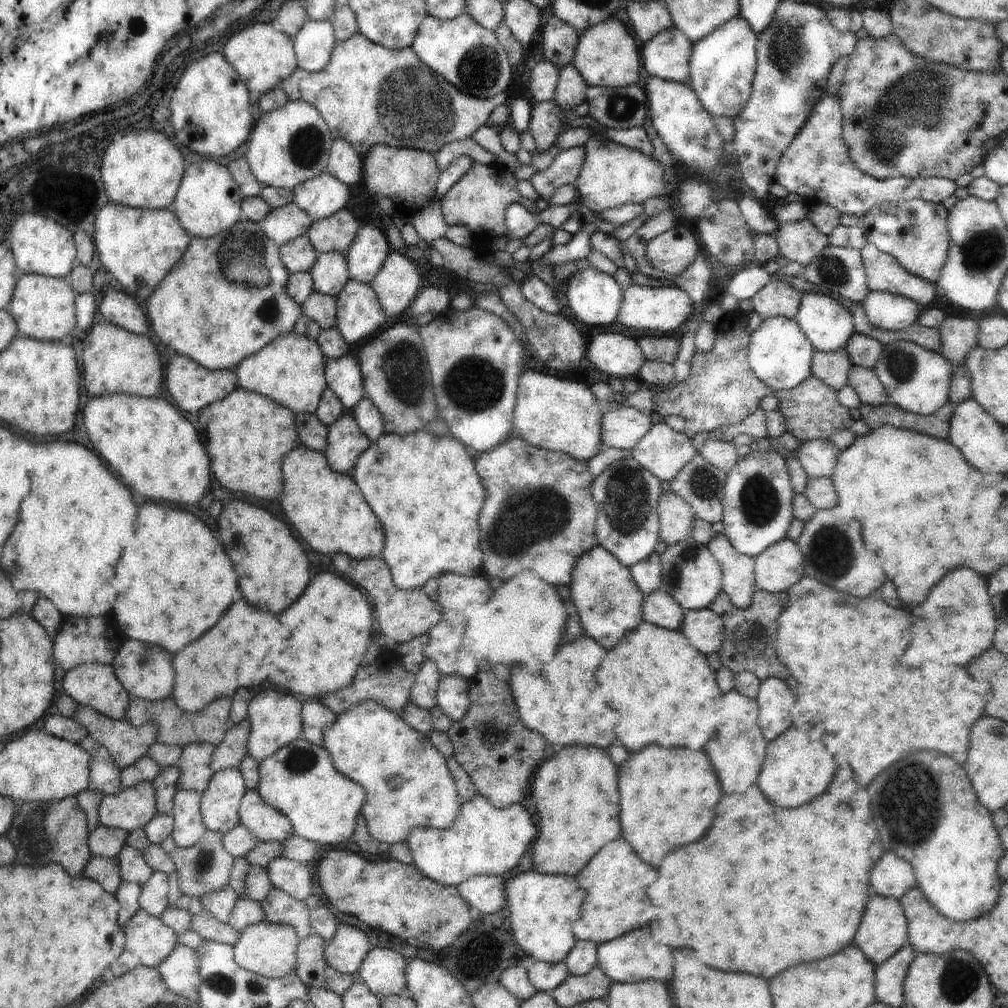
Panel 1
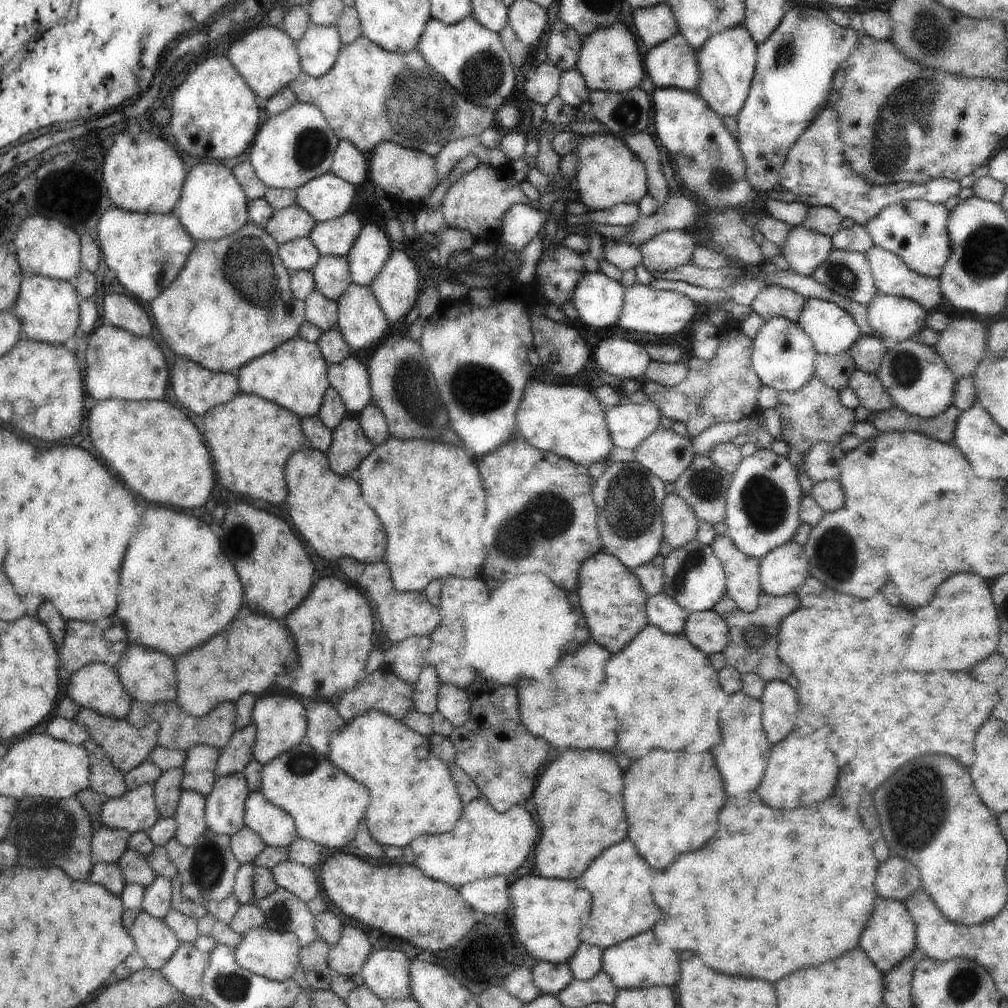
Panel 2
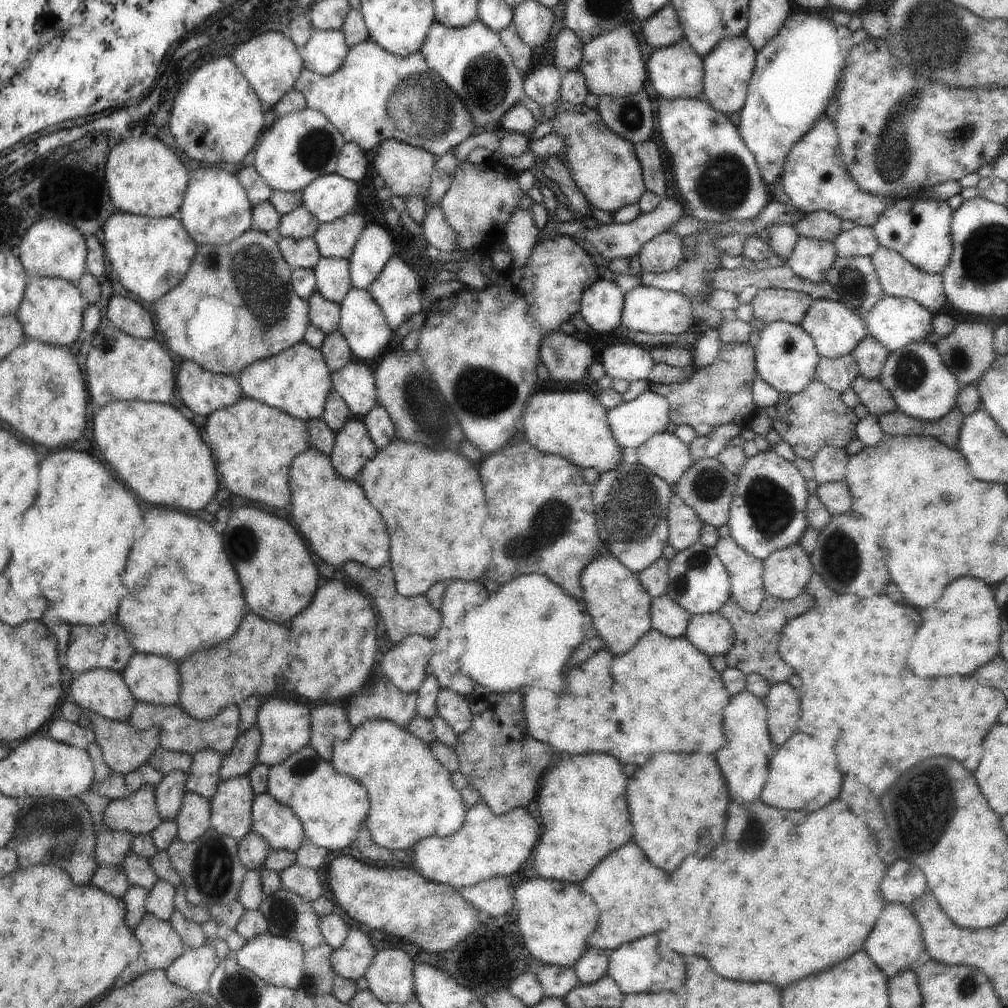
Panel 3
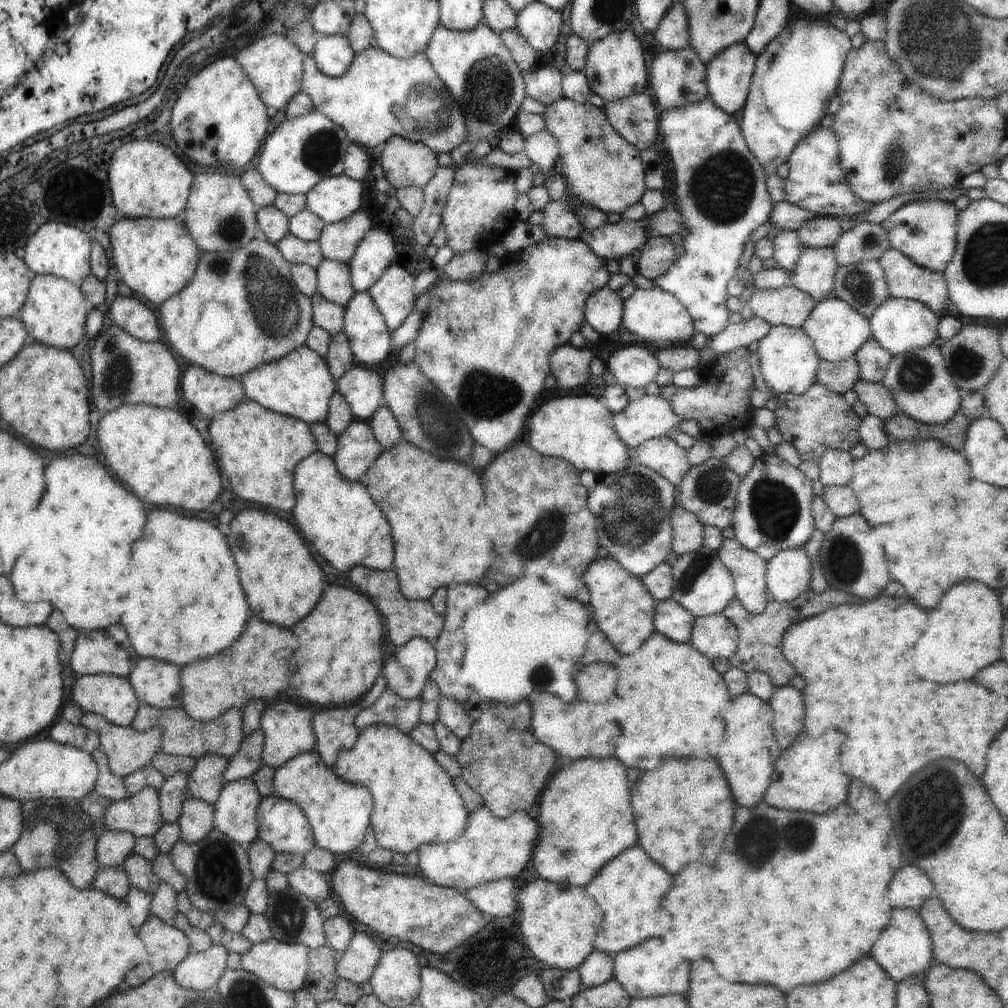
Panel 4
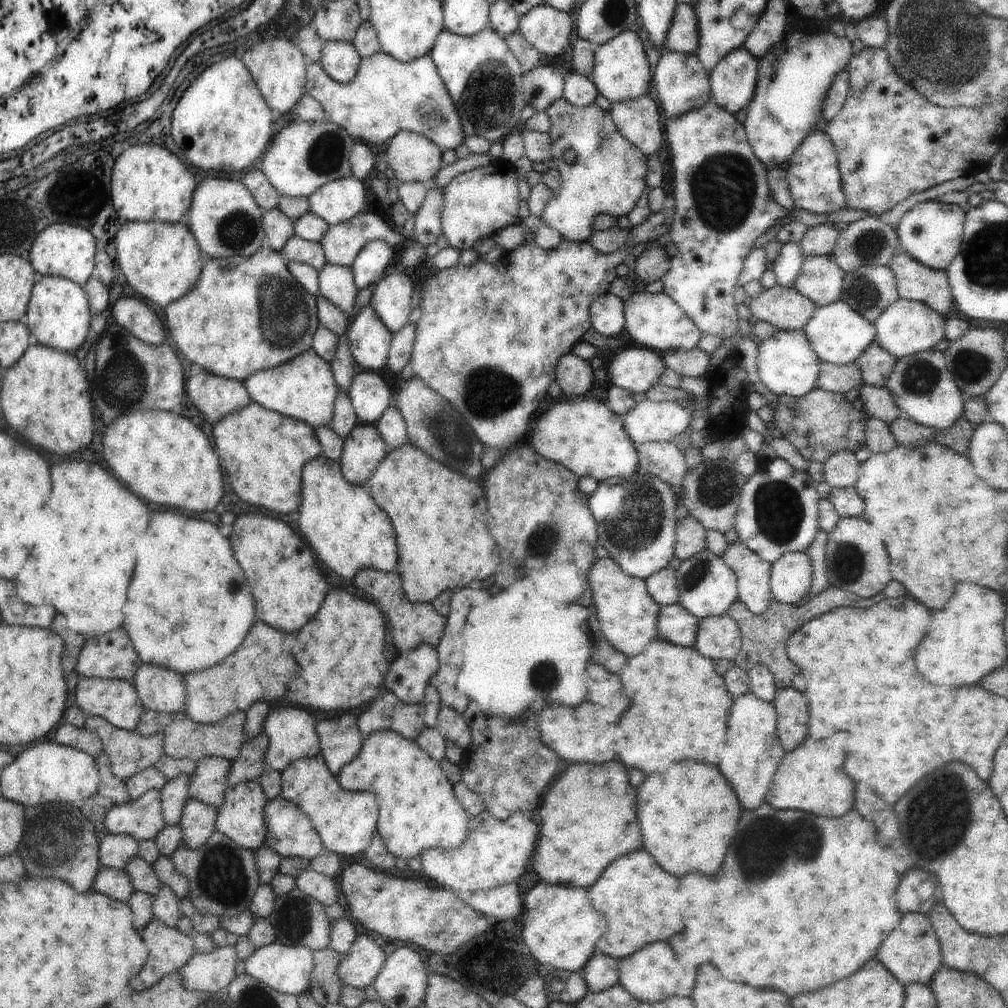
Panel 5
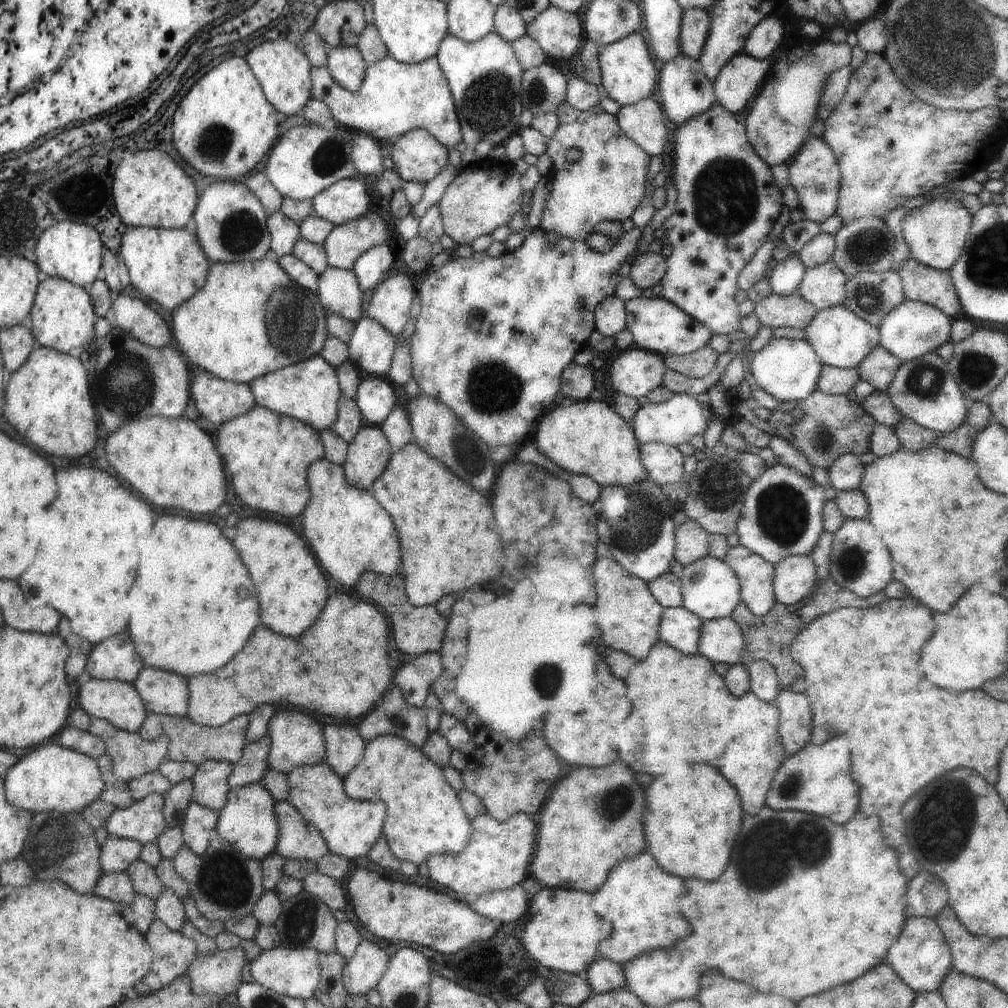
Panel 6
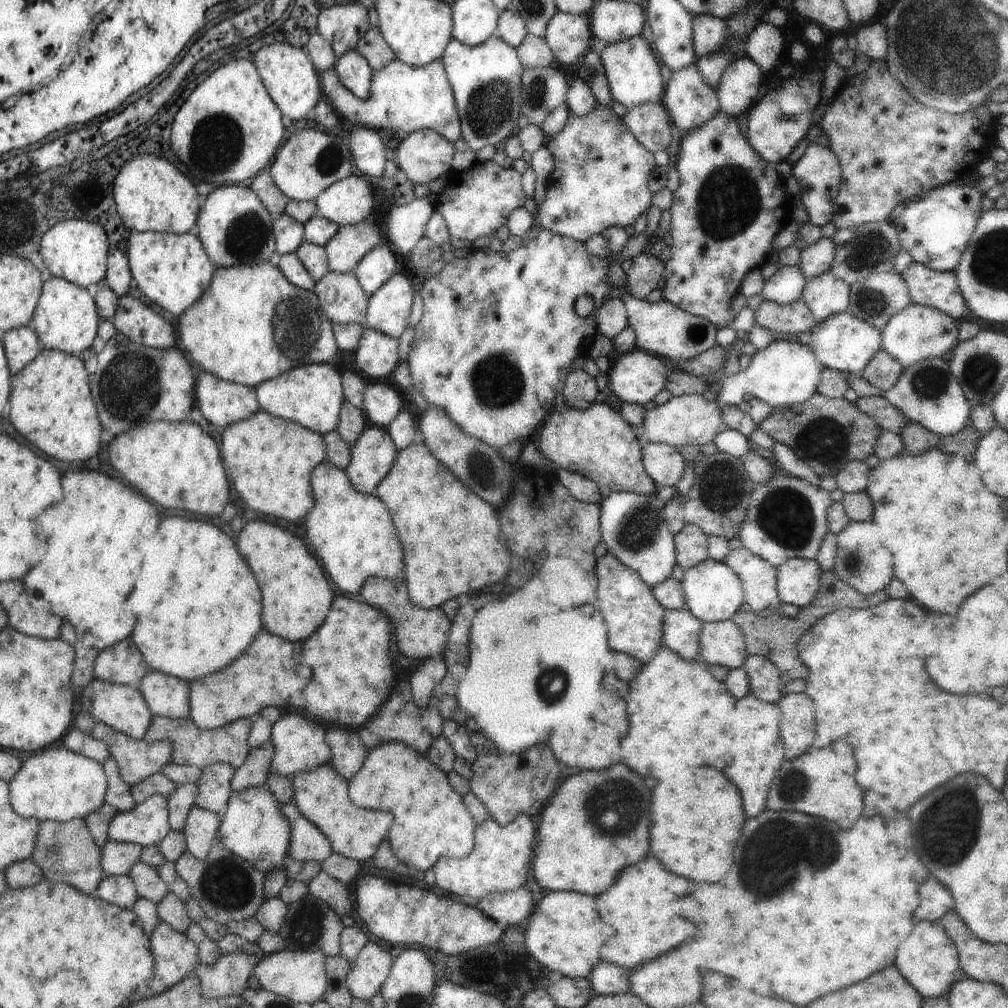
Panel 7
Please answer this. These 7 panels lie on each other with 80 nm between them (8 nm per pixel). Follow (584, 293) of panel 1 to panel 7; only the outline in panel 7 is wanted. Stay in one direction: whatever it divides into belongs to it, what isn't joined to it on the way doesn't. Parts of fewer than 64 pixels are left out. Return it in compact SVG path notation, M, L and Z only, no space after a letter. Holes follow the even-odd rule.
M612 294L604 302L595 308L597 332L613 339L620 334L626 324L629 323L629 316L624 310L625 302Z

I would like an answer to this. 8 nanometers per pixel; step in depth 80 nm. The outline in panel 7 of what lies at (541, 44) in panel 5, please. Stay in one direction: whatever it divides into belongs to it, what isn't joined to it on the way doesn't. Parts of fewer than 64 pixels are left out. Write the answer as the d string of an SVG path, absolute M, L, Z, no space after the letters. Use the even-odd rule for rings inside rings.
M555 12L546 25L543 39L553 52L556 64L574 64L587 54L590 29L586 14Z

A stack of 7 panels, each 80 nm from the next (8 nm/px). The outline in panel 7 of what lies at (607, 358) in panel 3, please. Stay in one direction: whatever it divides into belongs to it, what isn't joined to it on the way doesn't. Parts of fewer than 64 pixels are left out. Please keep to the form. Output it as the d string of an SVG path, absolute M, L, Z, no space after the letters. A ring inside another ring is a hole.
M632 349L612 365L608 386L624 403L644 405L667 383L670 368L666 360L642 349Z

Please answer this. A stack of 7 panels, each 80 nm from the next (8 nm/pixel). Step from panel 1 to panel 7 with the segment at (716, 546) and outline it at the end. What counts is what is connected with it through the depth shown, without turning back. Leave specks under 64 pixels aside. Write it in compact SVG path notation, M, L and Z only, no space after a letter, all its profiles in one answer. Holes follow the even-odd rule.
M747 548L733 549L725 563L739 576L744 600L757 617L770 616L783 604L778 598L777 569Z

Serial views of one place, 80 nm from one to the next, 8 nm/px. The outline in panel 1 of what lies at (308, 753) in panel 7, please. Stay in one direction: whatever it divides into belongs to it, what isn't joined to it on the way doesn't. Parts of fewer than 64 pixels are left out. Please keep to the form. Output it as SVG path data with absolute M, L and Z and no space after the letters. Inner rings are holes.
M262 690L258 692L248 705L247 717L251 720L249 732L248 754L258 762L273 755L279 748L285 747L293 740L301 737L304 721L301 717L303 703L292 694L282 694L278 690Z

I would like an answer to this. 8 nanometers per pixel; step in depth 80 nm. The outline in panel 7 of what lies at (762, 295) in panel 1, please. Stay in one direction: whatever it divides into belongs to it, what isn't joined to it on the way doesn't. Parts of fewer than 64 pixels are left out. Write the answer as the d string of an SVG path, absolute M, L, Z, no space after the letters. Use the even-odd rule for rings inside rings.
M802 298L786 304L762 301L755 311L755 322L773 333L782 334L798 334L811 330L815 324L812 311Z

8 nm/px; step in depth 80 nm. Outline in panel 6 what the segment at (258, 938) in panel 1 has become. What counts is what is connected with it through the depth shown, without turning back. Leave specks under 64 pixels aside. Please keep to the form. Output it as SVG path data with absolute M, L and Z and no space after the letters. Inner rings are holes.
M276 948L262 951L252 962L252 978L262 986L274 989L278 994L306 1000L313 997L320 986L320 952L314 948Z

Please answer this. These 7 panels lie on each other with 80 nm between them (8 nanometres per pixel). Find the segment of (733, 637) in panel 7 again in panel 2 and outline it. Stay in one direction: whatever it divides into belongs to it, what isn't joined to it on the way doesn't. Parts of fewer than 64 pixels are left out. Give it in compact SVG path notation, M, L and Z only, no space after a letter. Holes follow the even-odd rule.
M714 609L690 613L682 633L708 656L721 653L729 641L729 626Z

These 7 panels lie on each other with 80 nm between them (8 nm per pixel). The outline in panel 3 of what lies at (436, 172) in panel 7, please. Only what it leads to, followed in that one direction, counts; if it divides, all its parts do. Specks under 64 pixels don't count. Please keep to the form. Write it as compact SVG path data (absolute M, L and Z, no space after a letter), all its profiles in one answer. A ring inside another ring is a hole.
M388 139L380 144L374 159L370 161L370 167L376 170L376 174L390 188L392 195L406 197L412 194L424 196L432 184L432 174L436 170L436 155L396 139Z

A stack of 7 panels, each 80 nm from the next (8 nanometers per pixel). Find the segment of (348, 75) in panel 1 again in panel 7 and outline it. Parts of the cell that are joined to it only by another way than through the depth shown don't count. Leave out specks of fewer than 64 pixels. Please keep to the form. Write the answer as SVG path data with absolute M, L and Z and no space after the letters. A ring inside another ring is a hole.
M398 58L391 60L385 67L373 70L372 88L364 98L350 92L333 68L320 73L320 84L323 98L335 108L349 128L362 126L374 129L385 139L407 136L420 129L437 132L451 143L461 138L456 94L441 59L421 67L406 64Z

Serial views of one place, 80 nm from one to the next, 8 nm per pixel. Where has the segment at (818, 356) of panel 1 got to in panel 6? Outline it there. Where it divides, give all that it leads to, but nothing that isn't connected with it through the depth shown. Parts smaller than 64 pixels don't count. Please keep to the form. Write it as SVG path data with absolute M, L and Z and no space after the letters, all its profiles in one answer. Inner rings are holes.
M823 365L817 382L817 390L829 395L846 395L861 378L856 367Z

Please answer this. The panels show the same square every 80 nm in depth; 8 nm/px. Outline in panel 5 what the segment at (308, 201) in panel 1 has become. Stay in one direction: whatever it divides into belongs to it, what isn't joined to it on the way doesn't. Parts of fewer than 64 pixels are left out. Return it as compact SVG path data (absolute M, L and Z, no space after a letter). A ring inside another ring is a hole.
M358 178L333 180L309 196L310 213L322 217L330 225L346 222L362 213L366 190Z

